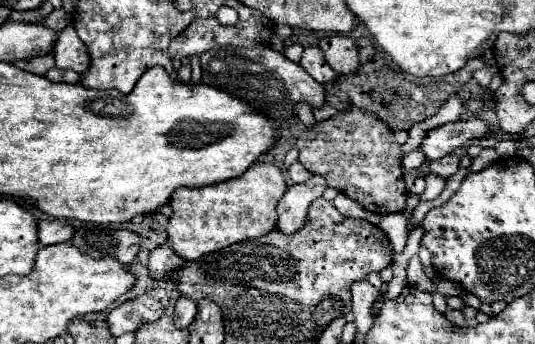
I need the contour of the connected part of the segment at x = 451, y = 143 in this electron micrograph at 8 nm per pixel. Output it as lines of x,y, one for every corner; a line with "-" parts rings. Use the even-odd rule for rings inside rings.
468,118
430,130
420,150
428,156
428,160
440,160
442,156
454,152
456,148
466,146
470,140
480,140
490,136
494,136
494,132
484,120

